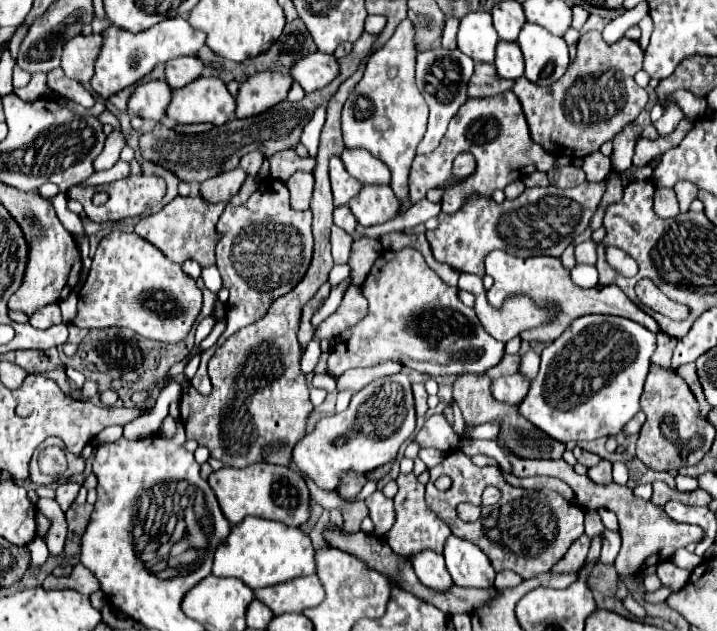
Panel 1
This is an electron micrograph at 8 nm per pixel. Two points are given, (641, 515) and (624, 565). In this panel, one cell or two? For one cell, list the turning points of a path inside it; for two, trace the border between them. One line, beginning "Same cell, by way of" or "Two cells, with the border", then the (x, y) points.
Same cell, by way of (632, 539)

